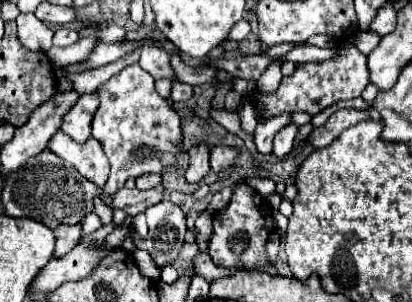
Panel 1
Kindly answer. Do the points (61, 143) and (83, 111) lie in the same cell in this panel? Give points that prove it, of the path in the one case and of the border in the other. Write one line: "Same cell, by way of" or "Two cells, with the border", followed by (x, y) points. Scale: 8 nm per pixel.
Two cells, with the border (60, 131), (65, 132), (66, 134), (68, 134), (68, 136), (71, 136), (77, 143), (80, 144), (87, 142), (92, 137)

